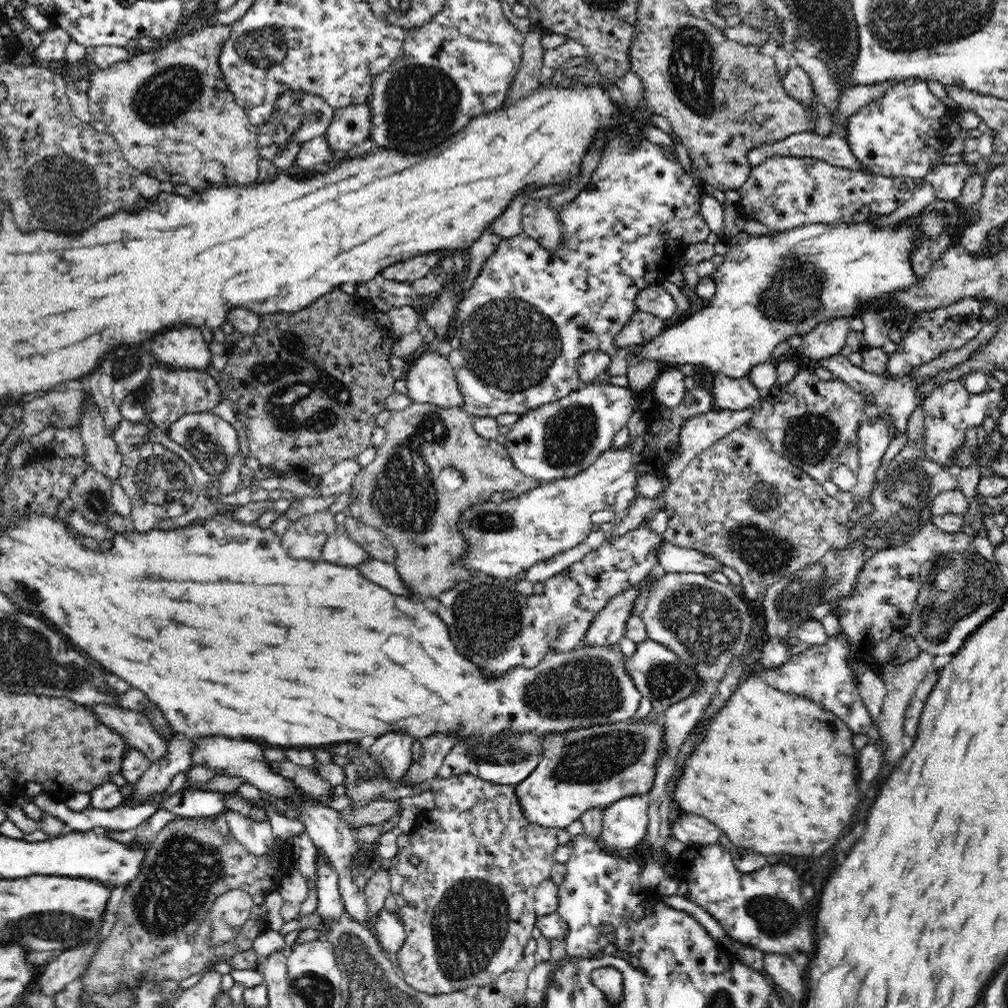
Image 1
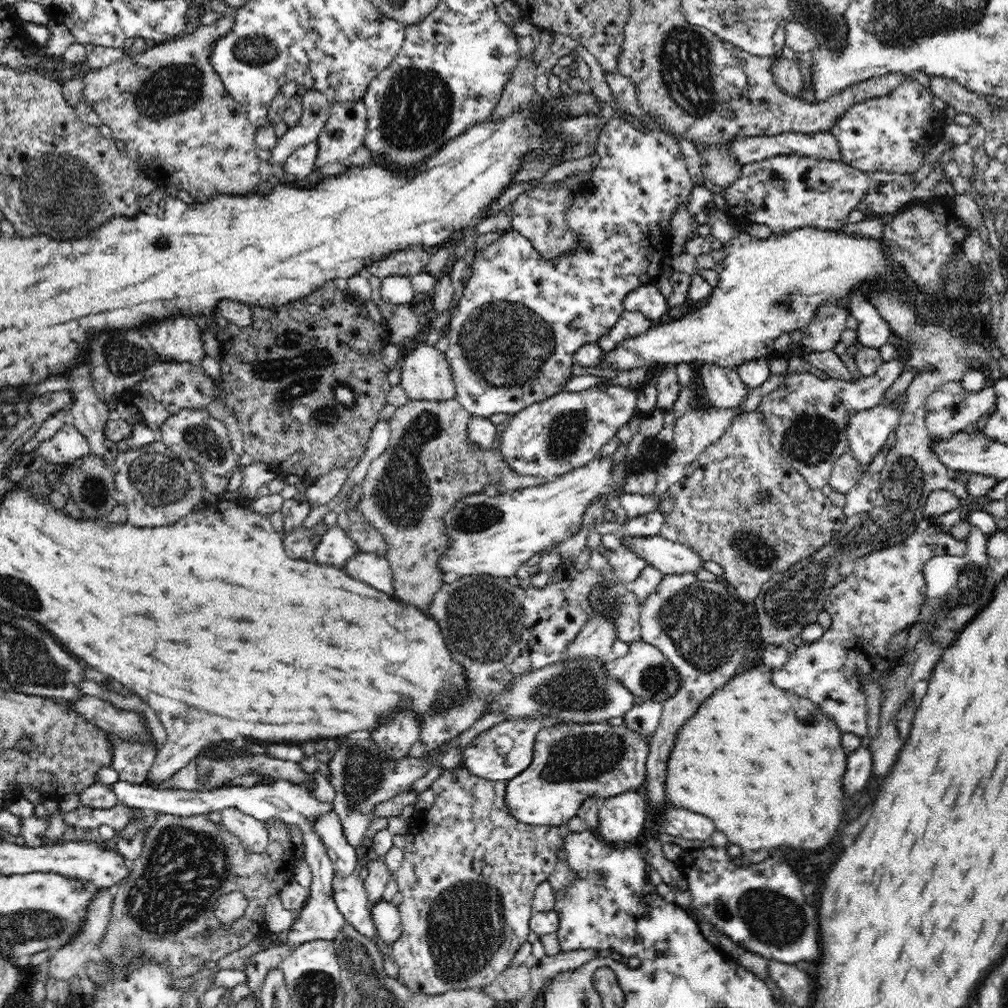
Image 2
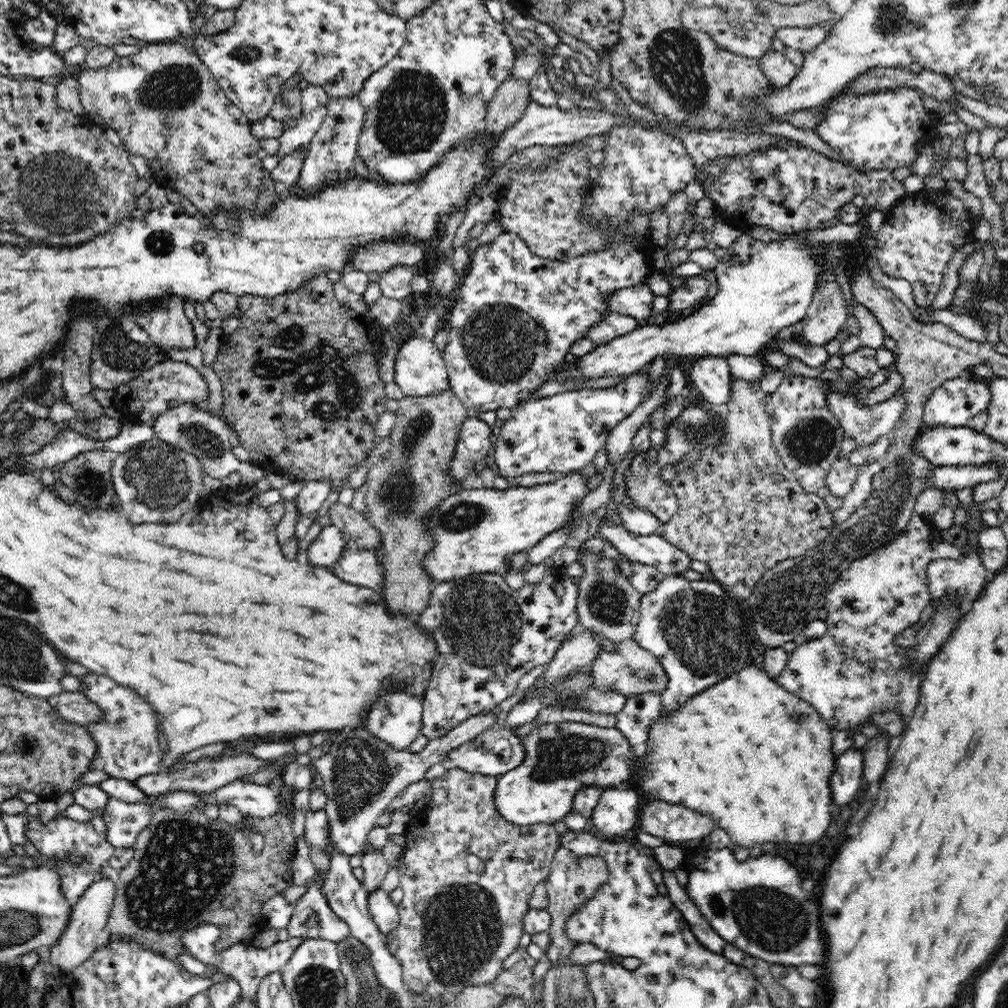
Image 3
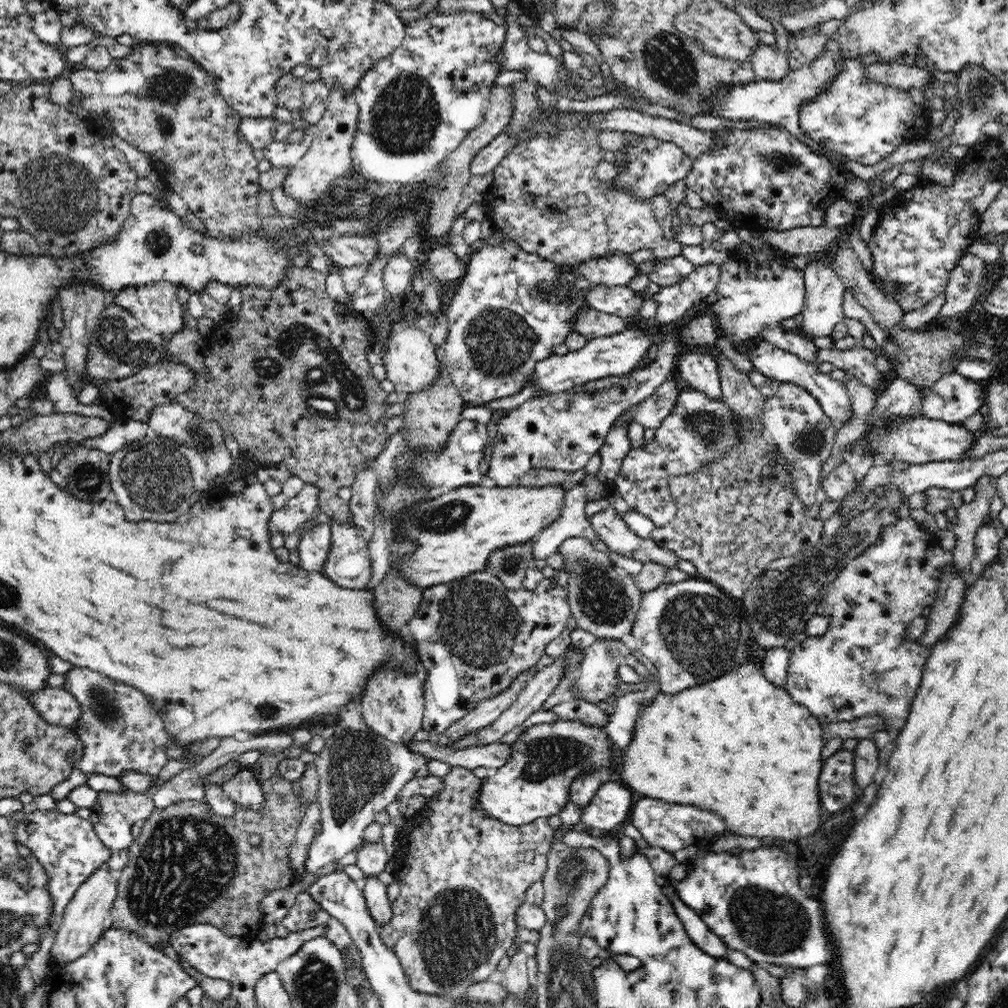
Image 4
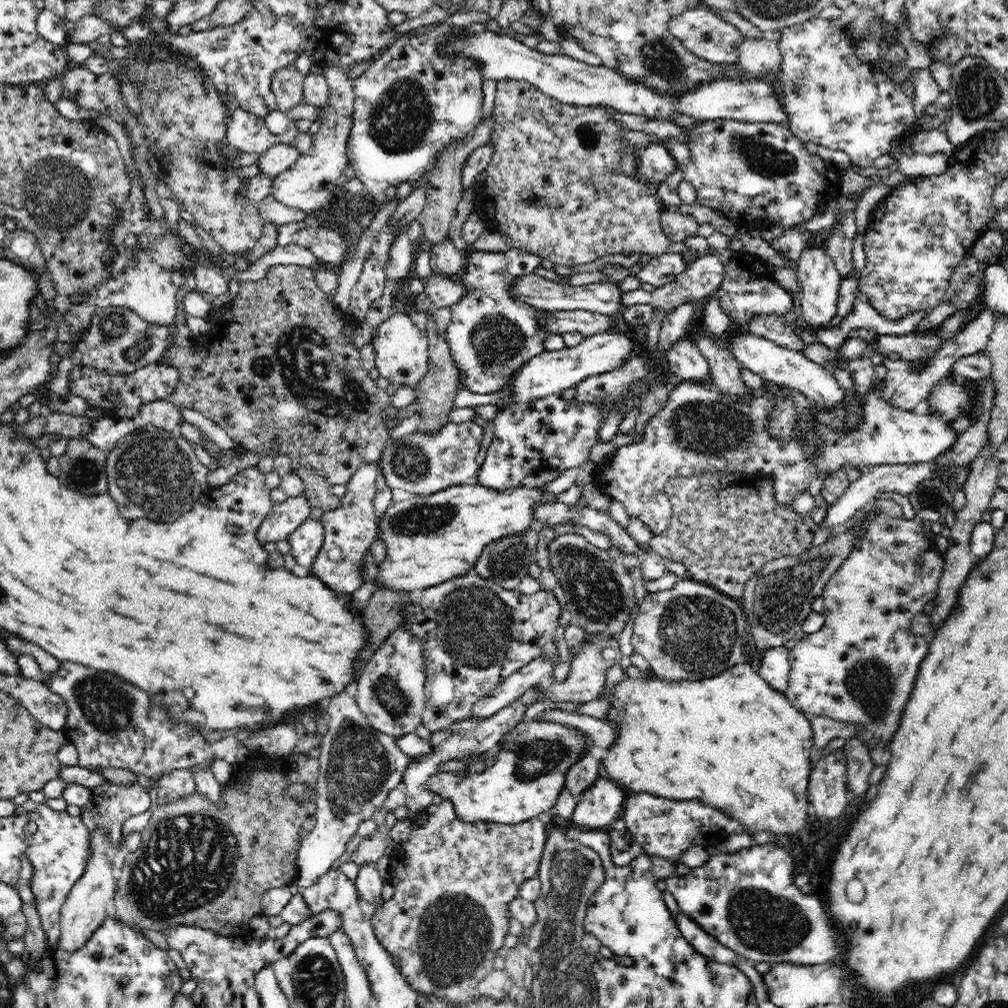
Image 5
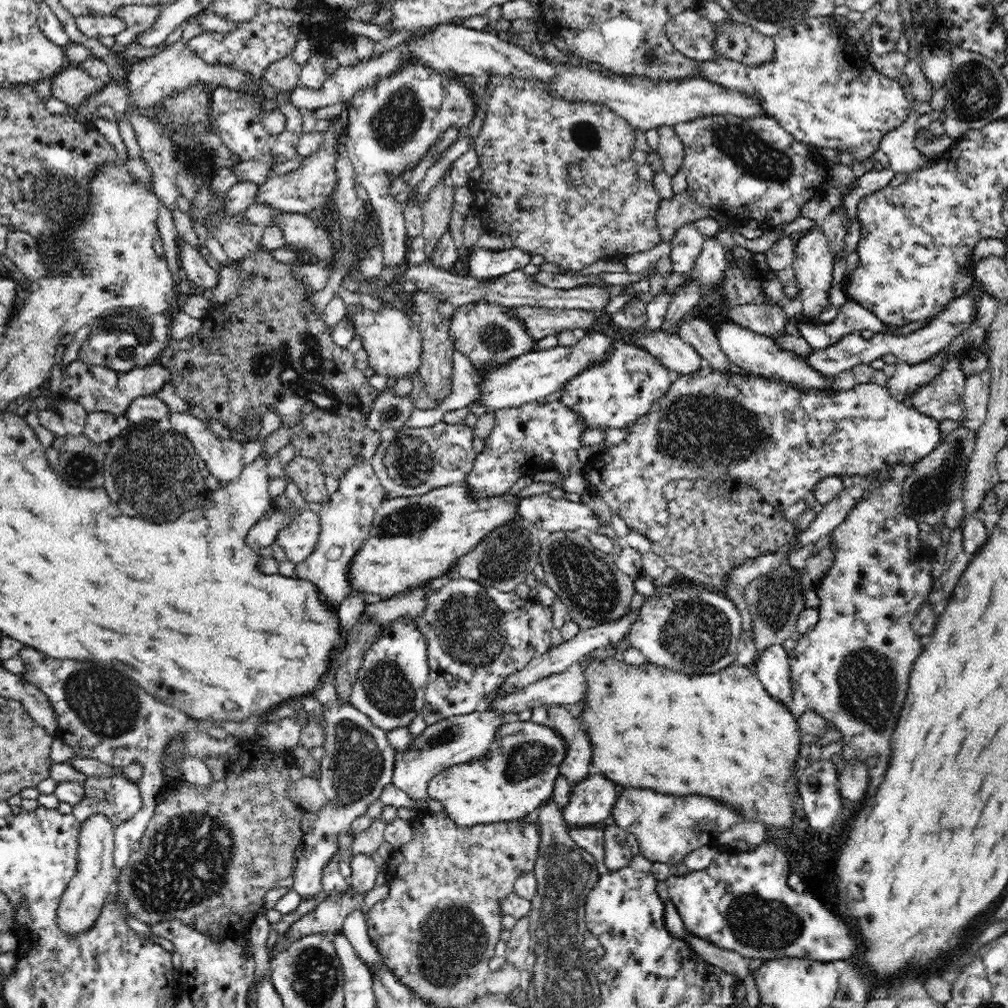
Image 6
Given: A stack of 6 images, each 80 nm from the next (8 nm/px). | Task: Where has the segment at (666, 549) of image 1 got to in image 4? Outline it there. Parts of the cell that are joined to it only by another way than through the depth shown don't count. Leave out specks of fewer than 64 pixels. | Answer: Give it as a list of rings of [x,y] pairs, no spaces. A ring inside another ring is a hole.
[[[612,507],[592,514],[587,520],[610,550],[642,563],[656,562],[666,570],[677,568],[680,558],[664,550],[653,538],[636,536]]]

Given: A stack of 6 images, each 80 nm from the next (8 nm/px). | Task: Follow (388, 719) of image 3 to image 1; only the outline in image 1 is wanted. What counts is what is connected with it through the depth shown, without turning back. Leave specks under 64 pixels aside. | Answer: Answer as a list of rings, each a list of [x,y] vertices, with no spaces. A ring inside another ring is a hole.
[[[402,731],[380,735],[368,749],[368,755],[372,755],[372,762],[380,767],[384,778],[399,782],[415,762],[410,753],[414,741],[412,735]]]

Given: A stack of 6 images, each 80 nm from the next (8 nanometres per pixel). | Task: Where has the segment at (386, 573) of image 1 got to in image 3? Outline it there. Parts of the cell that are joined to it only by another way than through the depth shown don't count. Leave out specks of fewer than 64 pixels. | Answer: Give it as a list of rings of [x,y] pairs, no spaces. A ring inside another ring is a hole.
[[[348,533],[344,534],[347,548],[334,563],[331,571],[348,584],[363,585],[382,592],[385,568],[374,552],[359,547]]]

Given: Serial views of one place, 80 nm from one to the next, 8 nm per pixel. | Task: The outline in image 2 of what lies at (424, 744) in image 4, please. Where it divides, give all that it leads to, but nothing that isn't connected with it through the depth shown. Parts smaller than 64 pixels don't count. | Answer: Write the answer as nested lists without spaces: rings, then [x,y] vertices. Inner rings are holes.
[[[508,721],[495,724],[494,727],[475,736],[475,739],[462,749],[463,766],[476,776],[507,782],[530,766],[538,730],[540,724],[508,724]]]

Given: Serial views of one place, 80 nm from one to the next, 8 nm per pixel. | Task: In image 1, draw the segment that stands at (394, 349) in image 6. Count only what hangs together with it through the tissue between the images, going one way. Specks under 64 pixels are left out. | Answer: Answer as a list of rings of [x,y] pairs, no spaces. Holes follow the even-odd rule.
[[[421,351],[418,358],[405,365],[406,388],[412,402],[440,408],[464,406],[455,370],[450,361],[436,351]]]

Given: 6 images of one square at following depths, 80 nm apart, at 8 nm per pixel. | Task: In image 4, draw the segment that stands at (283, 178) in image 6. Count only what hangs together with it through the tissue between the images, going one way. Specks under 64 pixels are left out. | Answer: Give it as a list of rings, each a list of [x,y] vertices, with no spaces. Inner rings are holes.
[[[330,90],[327,107],[322,118],[314,126],[313,139],[302,159],[294,165],[282,183],[288,198],[300,204],[312,204],[312,200],[324,200],[338,176],[352,173],[351,146],[358,124],[359,108],[355,96],[346,90]]]

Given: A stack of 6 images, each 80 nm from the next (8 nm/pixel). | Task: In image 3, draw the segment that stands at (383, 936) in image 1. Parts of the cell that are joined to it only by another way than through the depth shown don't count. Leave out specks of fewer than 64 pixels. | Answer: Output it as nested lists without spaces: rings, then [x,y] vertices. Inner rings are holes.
[[[382,888],[373,890],[368,895],[368,909],[373,922],[380,929],[380,934],[387,934],[394,930],[400,923],[400,916],[396,904],[388,897],[388,893]]]

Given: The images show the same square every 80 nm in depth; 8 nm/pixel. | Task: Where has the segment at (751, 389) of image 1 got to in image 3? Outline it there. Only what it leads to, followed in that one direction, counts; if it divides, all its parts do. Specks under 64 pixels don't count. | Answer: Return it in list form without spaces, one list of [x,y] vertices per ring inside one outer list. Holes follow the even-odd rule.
[[[714,356],[696,360],[690,370],[688,379],[693,383],[695,394],[705,402],[714,405],[728,404],[732,398],[732,370],[727,360]]]

